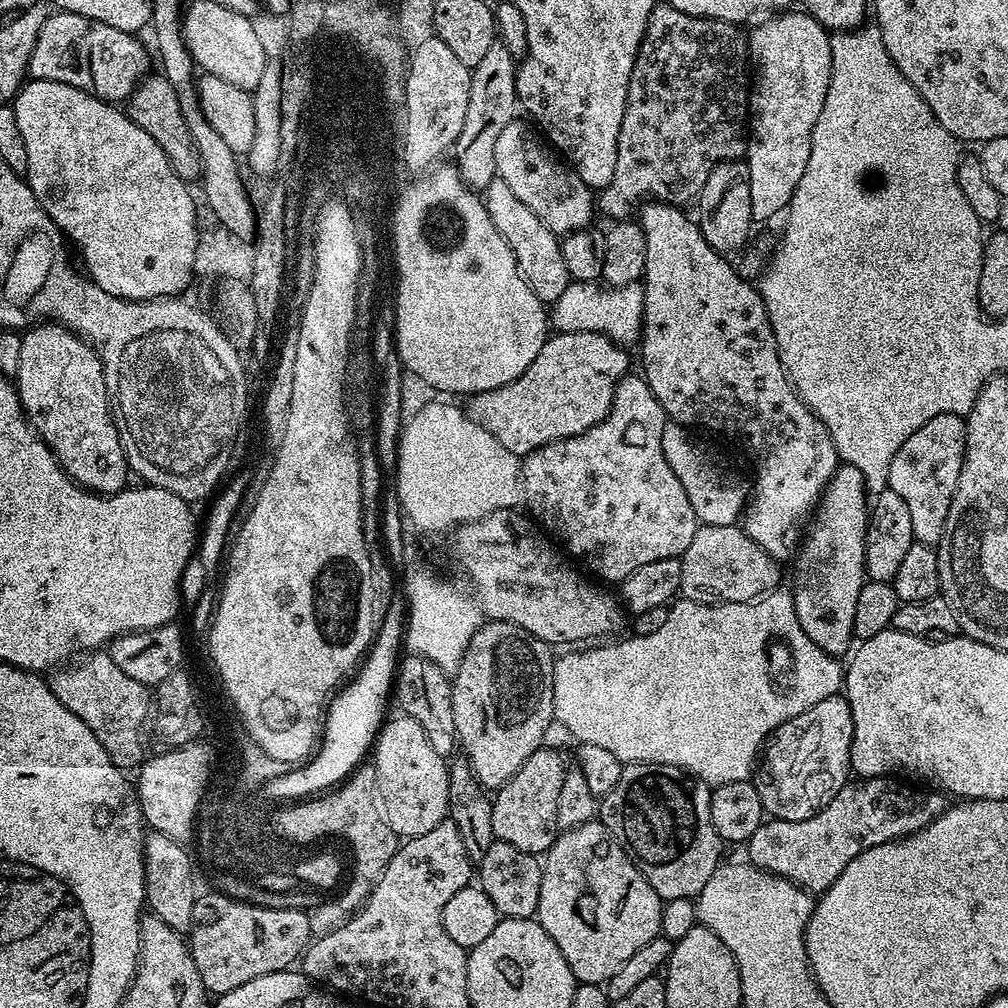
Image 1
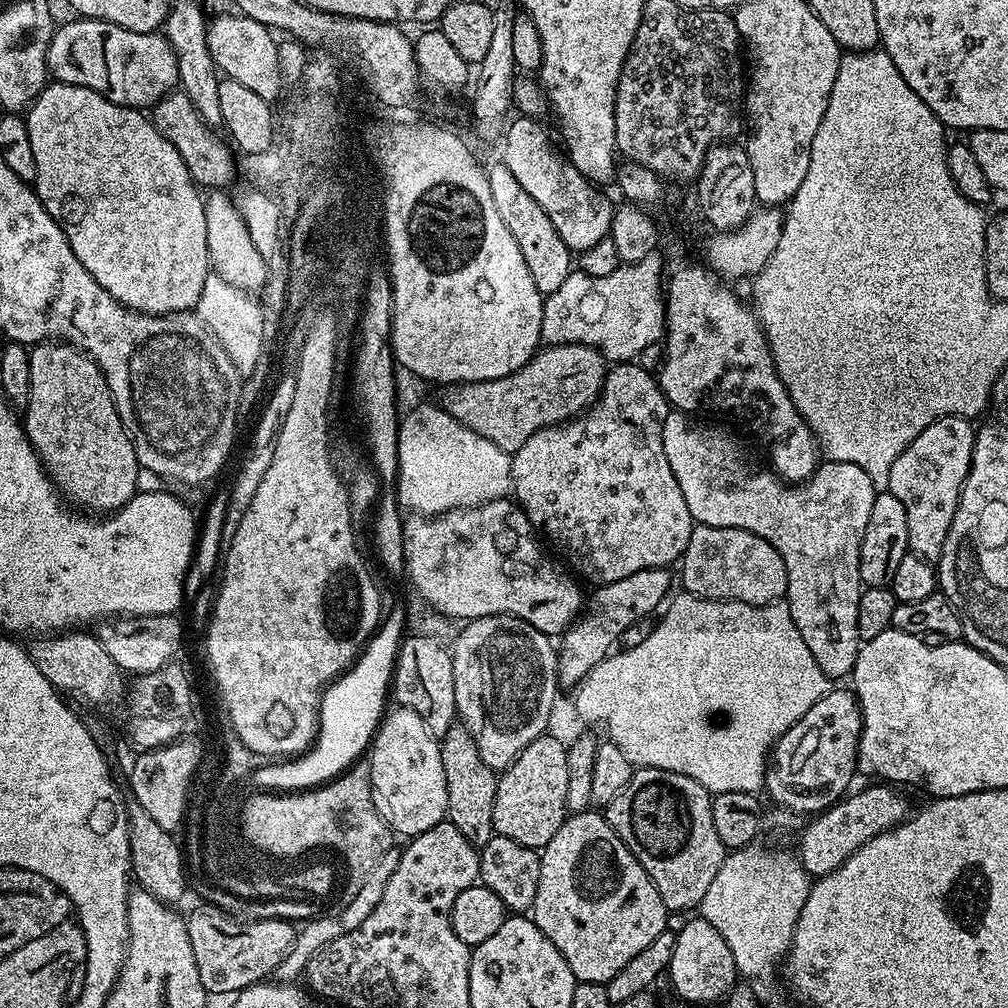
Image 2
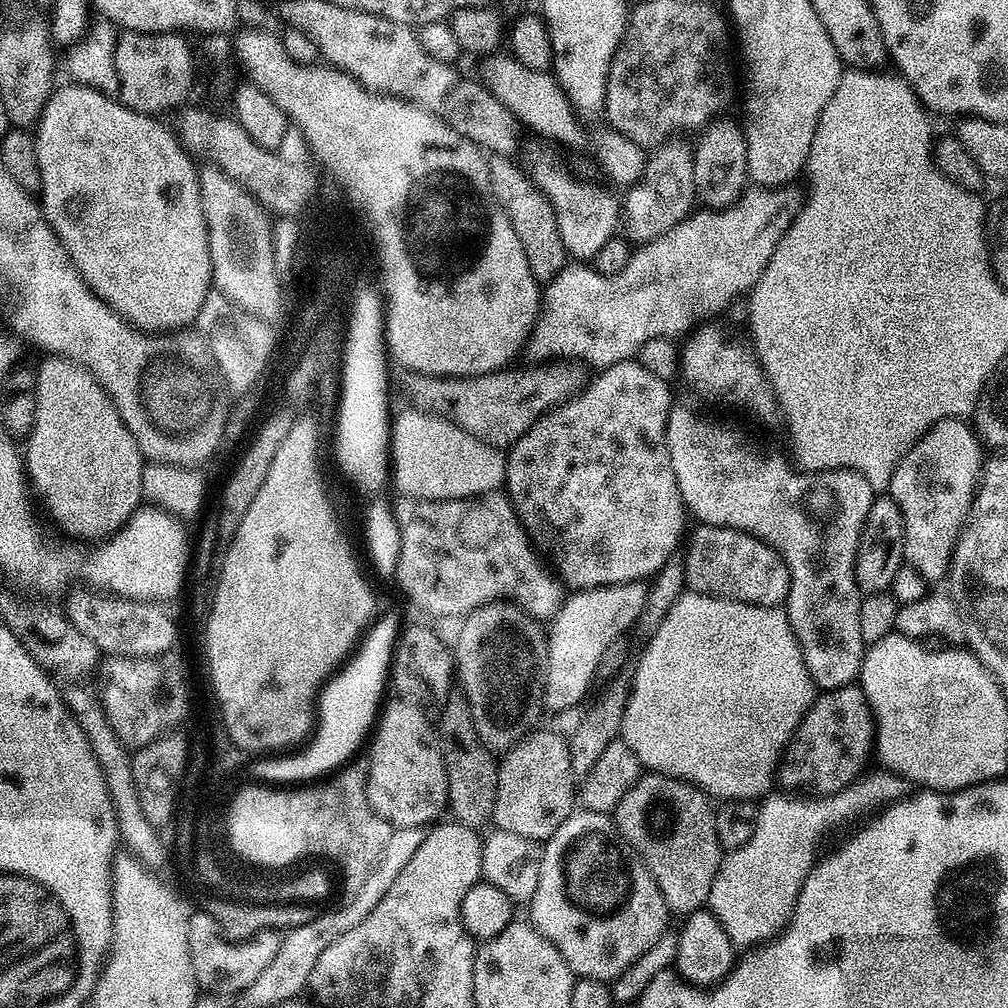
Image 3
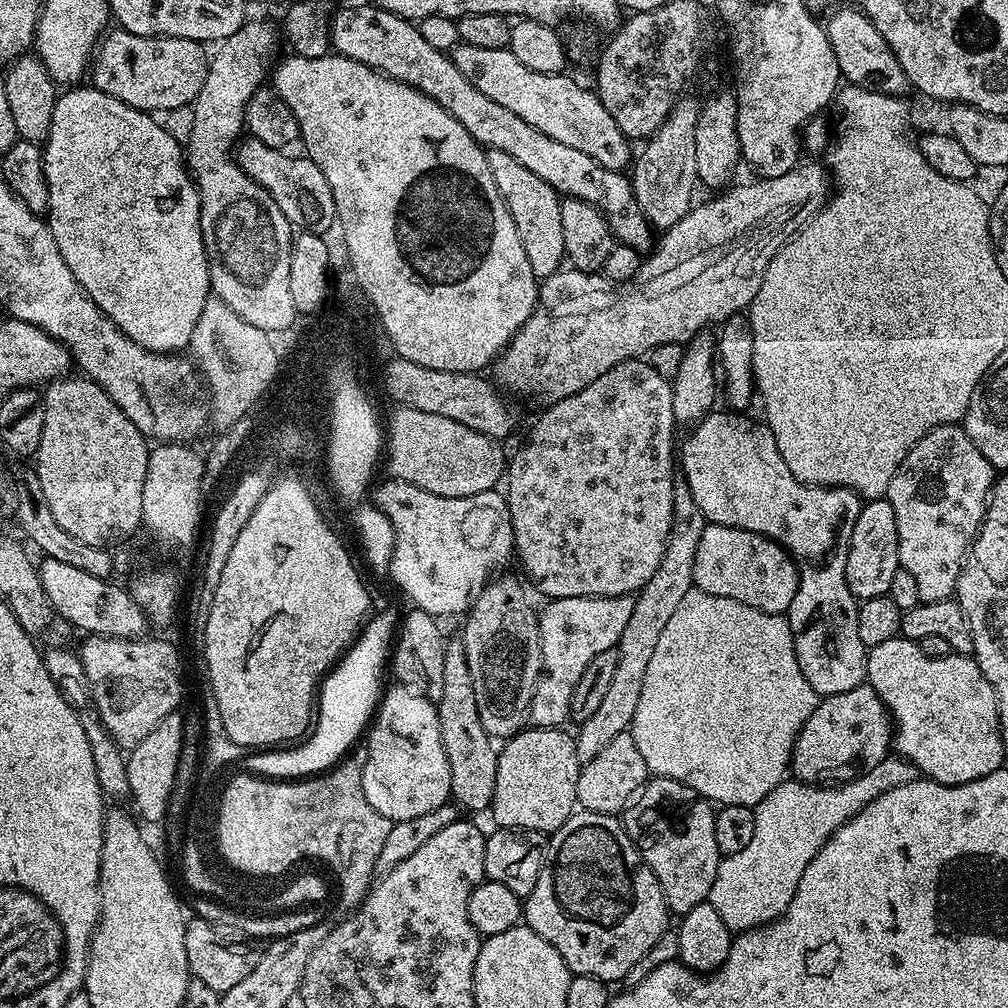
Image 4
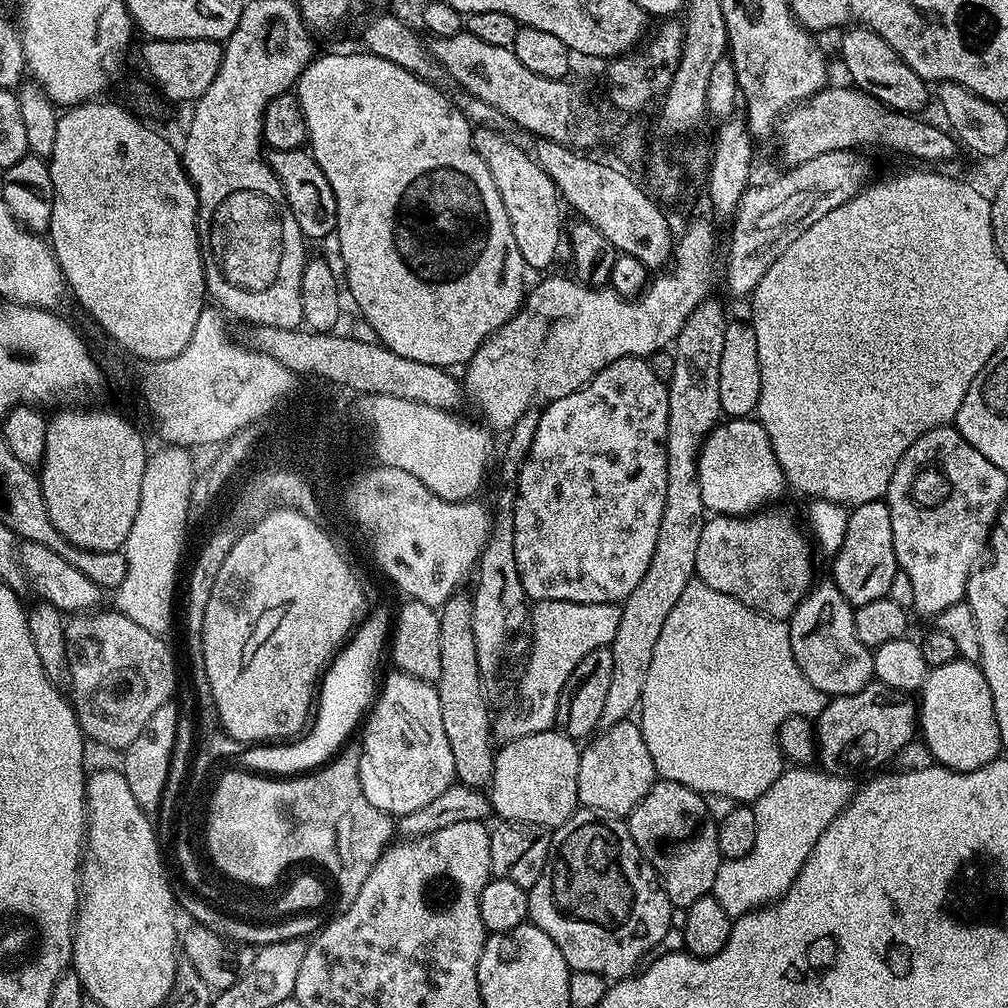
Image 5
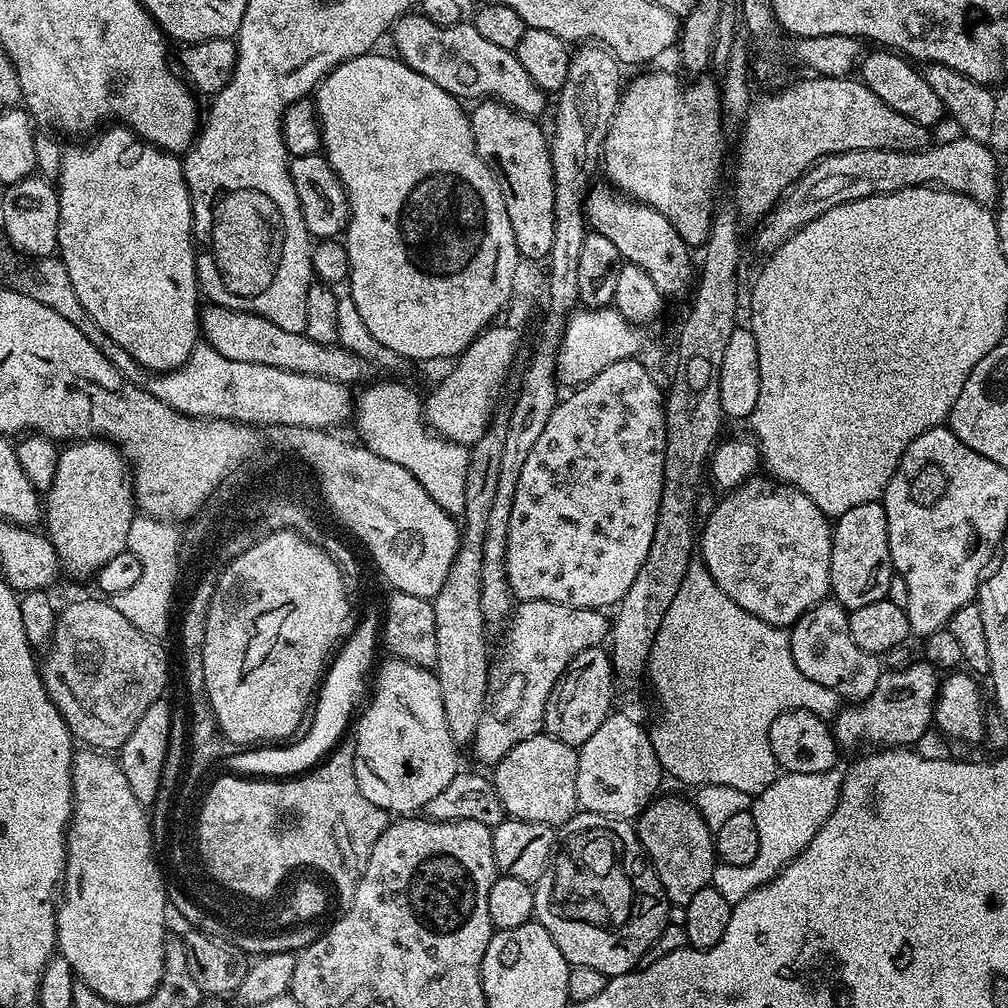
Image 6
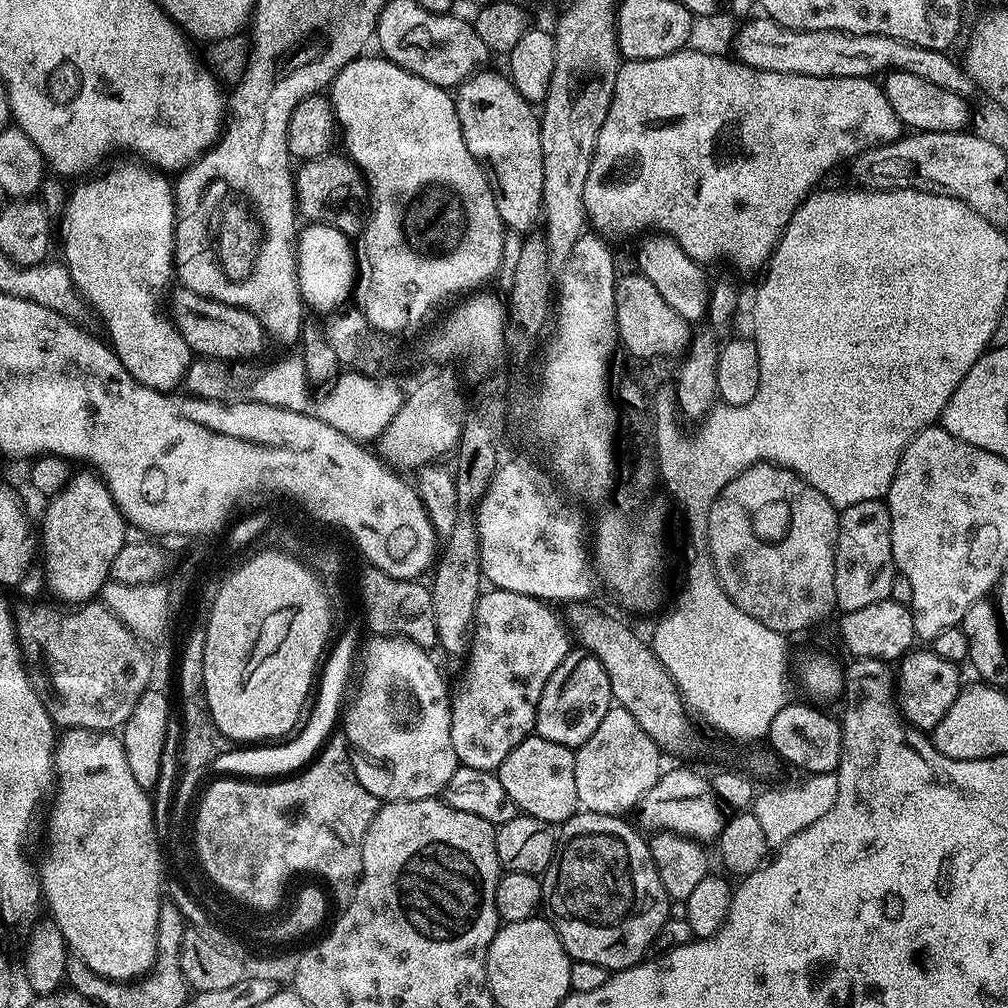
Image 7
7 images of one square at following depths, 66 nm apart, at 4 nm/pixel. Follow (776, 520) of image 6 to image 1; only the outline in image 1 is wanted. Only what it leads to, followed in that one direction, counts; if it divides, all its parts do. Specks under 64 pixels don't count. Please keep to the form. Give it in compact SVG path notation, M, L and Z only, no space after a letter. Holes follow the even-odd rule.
M736 524L697 527L694 538L690 538L690 546L686 546L679 561L682 570L679 595L699 604L759 600L779 585L776 583L780 580L781 565Z

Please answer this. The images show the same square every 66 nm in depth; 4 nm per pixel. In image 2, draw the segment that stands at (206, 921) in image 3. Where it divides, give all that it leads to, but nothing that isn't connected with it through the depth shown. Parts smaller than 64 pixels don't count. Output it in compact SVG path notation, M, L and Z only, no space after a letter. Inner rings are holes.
M200 902L200 905L193 910L192 913L187 913L186 919L188 922L188 933L190 934L190 946L194 949L194 962L198 962L198 978L202 978L202 986L209 994L216 994L216 992L232 992L231 994L239 994L245 988L249 988L252 984L259 984L267 981L269 977L275 973L276 968L282 962L282 958L286 958L286 954L290 950L290 946L296 937L296 928L293 921L290 920L250 920L241 922L224 912L221 908L216 907L215 904L209 902Z

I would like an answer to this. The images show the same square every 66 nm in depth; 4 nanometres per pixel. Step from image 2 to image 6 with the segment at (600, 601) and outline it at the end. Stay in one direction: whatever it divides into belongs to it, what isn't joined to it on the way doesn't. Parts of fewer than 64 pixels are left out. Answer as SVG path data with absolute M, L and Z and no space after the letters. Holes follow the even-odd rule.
M549 600L519 601L513 607L507 628L508 645L491 665L487 703L470 743L473 754L488 766L506 758L518 742L544 732L548 699L561 674L582 650L603 645L610 636L610 620L603 611L562 606Z

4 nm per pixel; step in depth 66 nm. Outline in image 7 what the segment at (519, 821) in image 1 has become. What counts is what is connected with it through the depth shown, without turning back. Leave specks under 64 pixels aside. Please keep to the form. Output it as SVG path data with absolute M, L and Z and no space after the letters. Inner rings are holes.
M538 735L527 736L506 758L498 769L502 790L525 816L545 820L547 824L559 826L576 815L578 790L574 790L573 749L558 742L550 742Z

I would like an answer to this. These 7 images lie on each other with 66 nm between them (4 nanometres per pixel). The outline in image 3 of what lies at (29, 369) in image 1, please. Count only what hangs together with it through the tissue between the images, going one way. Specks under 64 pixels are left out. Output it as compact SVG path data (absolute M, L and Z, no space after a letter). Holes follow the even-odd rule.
M48 354L35 369L33 426L26 435L28 449L22 452L26 475L35 495L44 499L44 508L64 532L80 542L103 542L117 532L142 504L142 474L146 461L134 434L122 422L106 390L80 364L65 356Z

